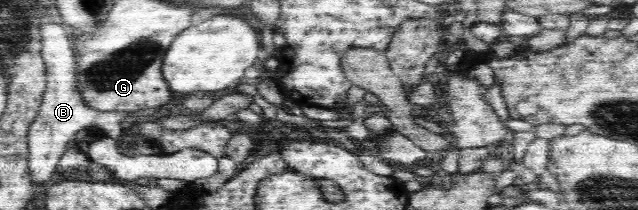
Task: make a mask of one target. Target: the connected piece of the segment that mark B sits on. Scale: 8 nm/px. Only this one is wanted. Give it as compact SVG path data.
M58 19L42 20L40 36L43 46L41 55L47 68L47 87L43 94L39 115L31 122L27 134L29 177L36 186L52 178L61 156L66 154L69 146L75 142L77 132L88 127L98 127L106 133L106 136L116 138L118 141L124 132L120 122L128 116L126 112L94 110L82 100L77 90L77 64L73 52L72 33L66 25Z

